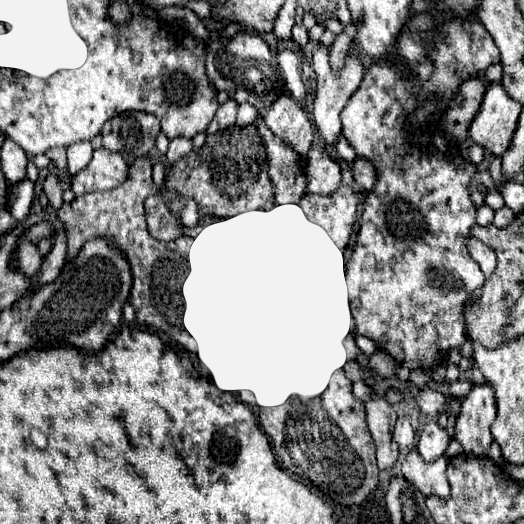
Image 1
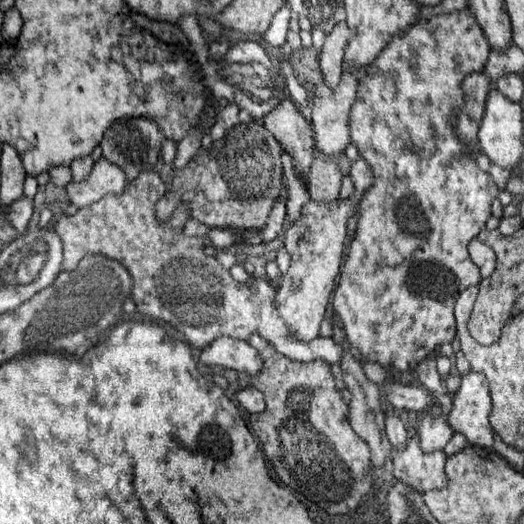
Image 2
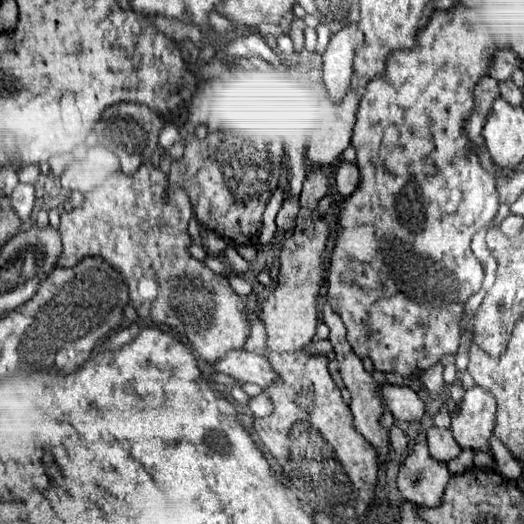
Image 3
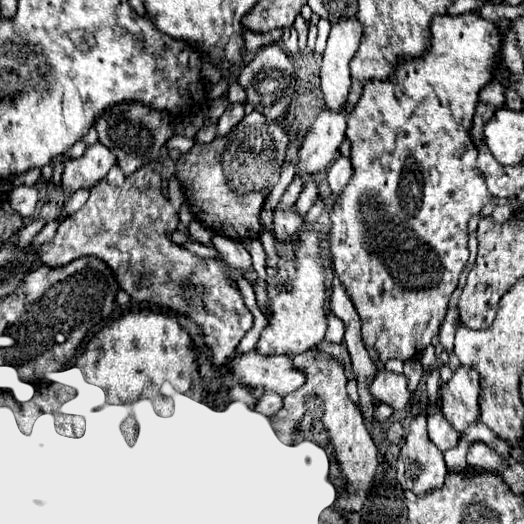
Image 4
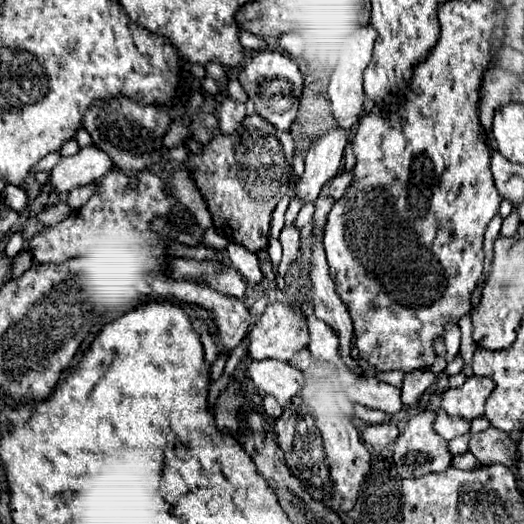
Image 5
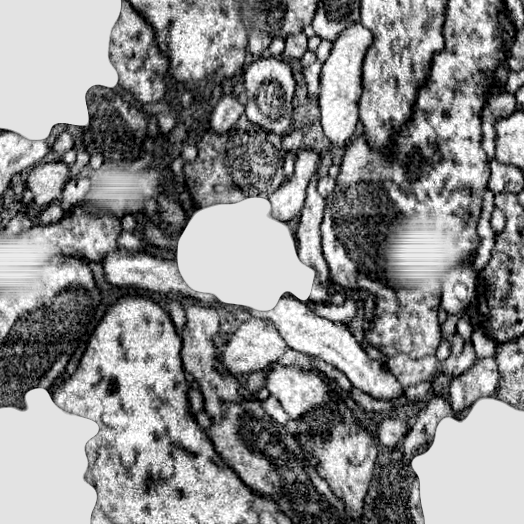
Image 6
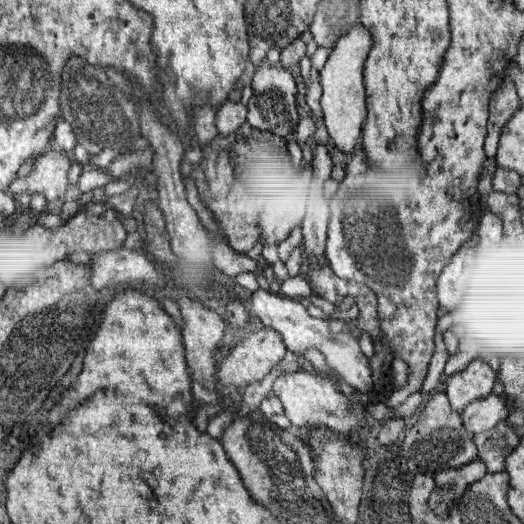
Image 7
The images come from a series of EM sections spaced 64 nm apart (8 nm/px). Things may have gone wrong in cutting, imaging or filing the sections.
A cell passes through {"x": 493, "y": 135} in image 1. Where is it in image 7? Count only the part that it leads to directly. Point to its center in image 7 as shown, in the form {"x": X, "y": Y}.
{"x": 520, "y": 149}

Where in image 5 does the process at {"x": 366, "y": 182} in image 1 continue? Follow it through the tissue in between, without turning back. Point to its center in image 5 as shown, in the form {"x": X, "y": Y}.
{"x": 341, "y": 183}

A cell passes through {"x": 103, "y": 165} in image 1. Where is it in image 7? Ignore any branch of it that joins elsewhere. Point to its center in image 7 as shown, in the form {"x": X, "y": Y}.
{"x": 50, "y": 174}

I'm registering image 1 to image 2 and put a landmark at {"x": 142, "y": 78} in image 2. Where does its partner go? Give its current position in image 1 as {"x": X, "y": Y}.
{"x": 144, "y": 72}

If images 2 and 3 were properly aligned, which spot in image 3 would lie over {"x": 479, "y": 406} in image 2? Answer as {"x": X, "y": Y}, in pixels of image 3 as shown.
{"x": 485, "y": 424}

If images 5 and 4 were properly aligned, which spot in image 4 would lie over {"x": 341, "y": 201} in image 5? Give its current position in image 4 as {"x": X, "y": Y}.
{"x": 339, "y": 195}

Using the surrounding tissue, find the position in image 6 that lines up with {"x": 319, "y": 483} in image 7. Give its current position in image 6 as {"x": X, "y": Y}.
{"x": 327, "y": 482}

